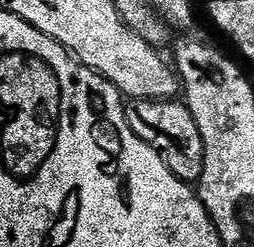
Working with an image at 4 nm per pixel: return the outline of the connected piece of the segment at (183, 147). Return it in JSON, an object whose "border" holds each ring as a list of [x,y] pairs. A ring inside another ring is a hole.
{"border":[[[135,99],[126,106],[129,127],[141,140],[149,143],[161,159],[165,159],[165,167],[177,175],[177,179],[188,183],[198,182],[203,173],[203,140],[201,131],[197,131],[197,123],[187,110],[186,104],[179,99]]]}

